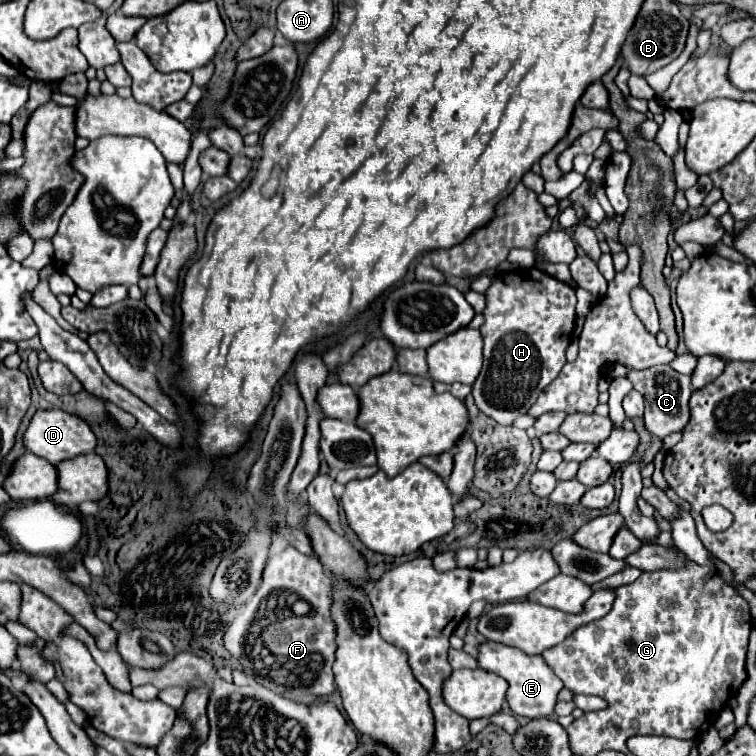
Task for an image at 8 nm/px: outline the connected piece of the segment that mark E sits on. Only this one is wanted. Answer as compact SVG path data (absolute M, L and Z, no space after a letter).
M482 642L478 646L478 666L502 676L510 688L506 694L506 702L512 712L526 718L540 718L554 712L556 696L562 690L562 680L548 668L542 656L528 656L518 648L500 644L500 642Z

